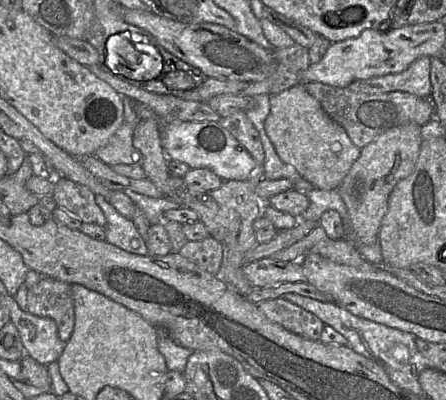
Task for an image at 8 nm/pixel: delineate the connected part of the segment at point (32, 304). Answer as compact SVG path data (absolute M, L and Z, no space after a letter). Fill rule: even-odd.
M43 277L28 288L27 312L53 319L59 338L67 342L74 330L75 310L71 284L58 279Z

